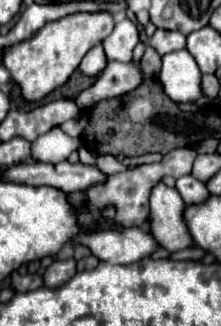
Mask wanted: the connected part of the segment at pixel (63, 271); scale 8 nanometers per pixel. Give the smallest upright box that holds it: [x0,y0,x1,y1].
[45,259,77,287]

